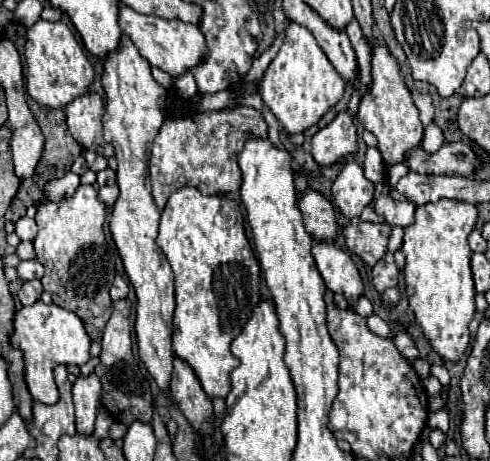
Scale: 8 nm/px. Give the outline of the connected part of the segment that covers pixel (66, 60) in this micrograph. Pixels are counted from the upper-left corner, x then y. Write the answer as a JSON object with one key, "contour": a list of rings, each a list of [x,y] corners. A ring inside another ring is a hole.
{"contour":[[[39,19],[31,29],[27,29],[27,93],[45,107],[63,109],[73,99],[85,95],[95,77],[93,65],[89,63],[83,47],[75,39],[73,31],[61,21],[43,21]]]}

